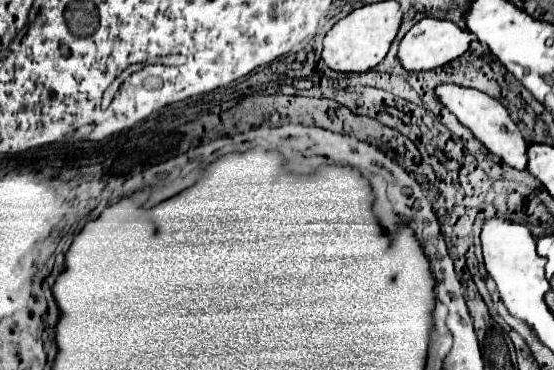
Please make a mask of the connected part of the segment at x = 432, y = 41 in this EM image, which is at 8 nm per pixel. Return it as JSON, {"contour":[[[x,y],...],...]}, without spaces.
{"contour":[[[427,17],[423,21],[419,21],[417,25],[413,25],[409,29],[409,33],[401,39],[399,51],[397,51],[397,59],[401,61],[403,69],[409,71],[409,73],[437,69],[437,67],[441,67],[441,65],[457,59],[459,55],[463,55],[473,39],[475,37],[471,37],[469,31],[461,29],[459,25],[455,25],[451,21],[439,21],[439,19]]]}

